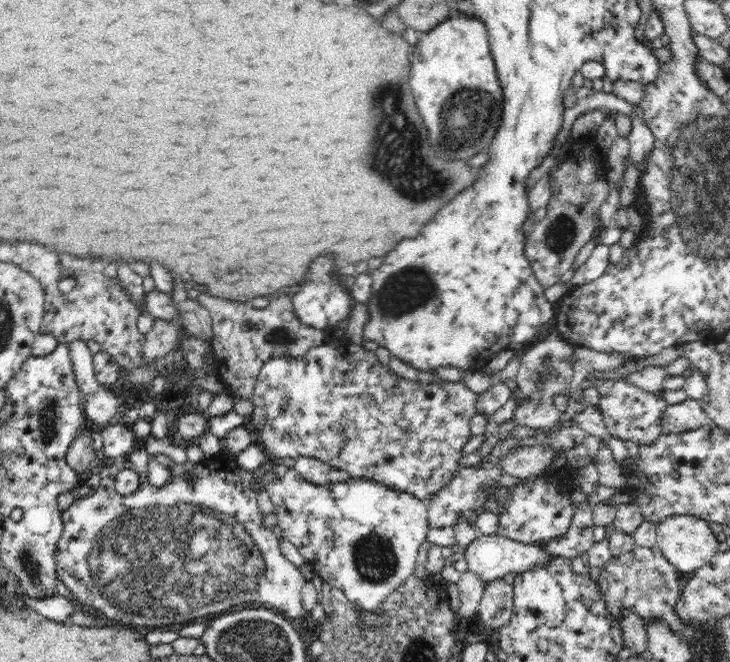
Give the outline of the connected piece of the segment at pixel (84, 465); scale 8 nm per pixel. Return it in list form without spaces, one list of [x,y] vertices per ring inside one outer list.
[[[85,427],[81,430],[76,438],[70,443],[64,455],[68,467],[70,467],[77,476],[91,469],[100,458],[99,452],[94,450],[94,447],[91,445],[89,437],[90,429],[92,428]]]

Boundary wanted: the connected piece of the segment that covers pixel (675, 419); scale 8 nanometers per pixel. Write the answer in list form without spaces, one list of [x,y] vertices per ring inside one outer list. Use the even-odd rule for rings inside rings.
[[[687,399],[685,402],[671,405],[662,418],[662,428],[667,433],[680,433],[699,429],[710,422],[708,413],[700,405],[700,401]]]

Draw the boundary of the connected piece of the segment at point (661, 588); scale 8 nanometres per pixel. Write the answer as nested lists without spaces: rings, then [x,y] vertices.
[[[635,546],[630,552],[612,556],[604,566],[597,585],[606,599],[610,613],[620,620],[622,610],[632,610],[645,620],[663,620],[670,628],[694,641],[694,629],[682,624],[676,617],[676,601],[680,596],[680,572],[661,553],[658,546],[652,548]]]

